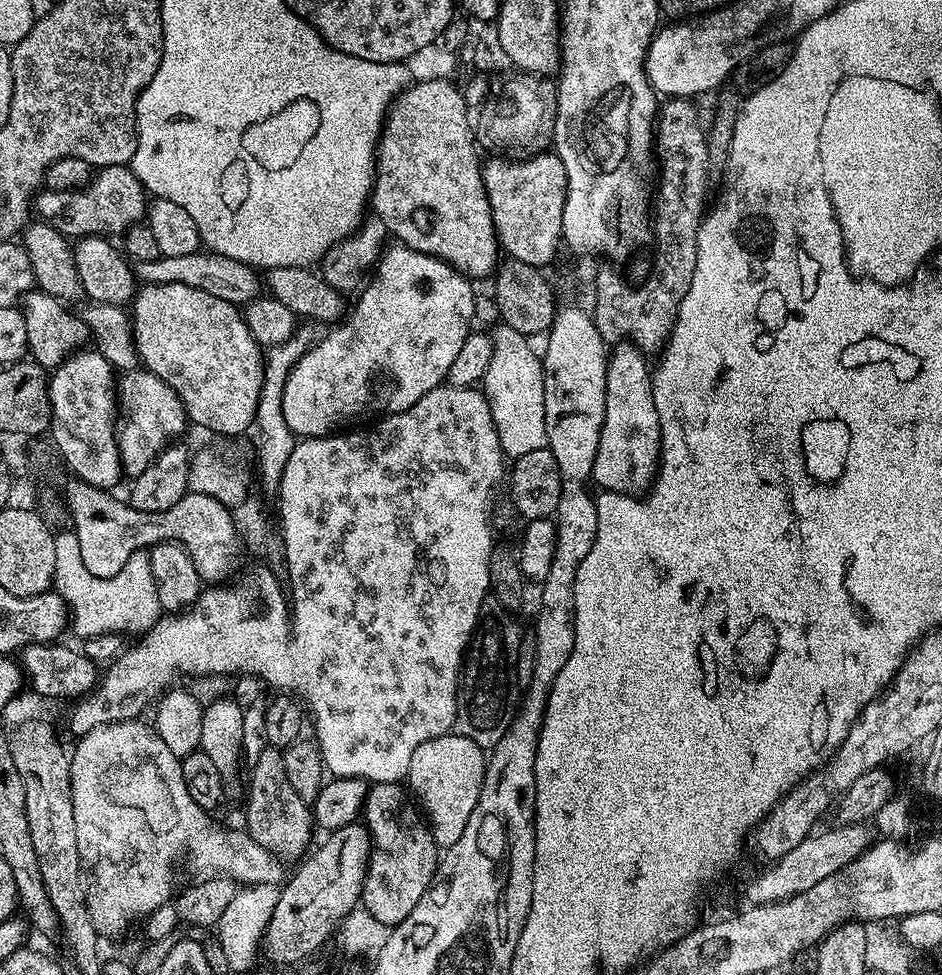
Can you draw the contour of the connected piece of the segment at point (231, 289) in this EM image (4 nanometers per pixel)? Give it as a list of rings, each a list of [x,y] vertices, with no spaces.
[[[211,250],[181,254],[179,258],[160,255],[154,261],[135,261],[134,271],[137,281],[144,284],[194,286],[194,290],[206,290],[206,294],[214,294],[214,298],[237,306],[250,303],[262,292],[262,276],[257,269]]]

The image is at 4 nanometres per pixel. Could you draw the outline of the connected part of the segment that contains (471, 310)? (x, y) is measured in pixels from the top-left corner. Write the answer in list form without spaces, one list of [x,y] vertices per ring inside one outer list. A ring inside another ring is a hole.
[[[399,242],[385,247],[356,305],[353,308],[351,305],[344,319],[319,337],[286,378],[282,414],[294,436],[327,436],[333,430],[347,429],[351,420],[360,420],[363,416],[410,410],[422,394],[430,394],[430,390],[445,383],[448,370],[458,358],[458,350],[464,342],[464,320],[476,312],[472,284],[469,277],[438,258],[410,250]]]

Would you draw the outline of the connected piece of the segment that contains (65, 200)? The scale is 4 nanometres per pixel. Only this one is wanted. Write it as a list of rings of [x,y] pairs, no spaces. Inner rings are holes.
[[[127,164],[101,168],[93,175],[92,181],[85,188],[75,190],[41,190],[36,193],[34,201],[34,212],[41,221],[61,222],[64,220],[62,232],[68,238],[83,238],[85,236],[103,236],[105,238],[123,237],[125,232],[135,224],[145,219],[150,207],[150,197],[145,192],[142,182],[133,174],[131,167]]]

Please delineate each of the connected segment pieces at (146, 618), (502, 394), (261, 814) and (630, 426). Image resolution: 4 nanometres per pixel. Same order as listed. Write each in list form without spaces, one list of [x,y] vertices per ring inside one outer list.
[[[71,530],[57,531],[54,542],[54,590],[63,596],[70,609],[70,628],[80,638],[106,635],[108,633],[143,634],[155,626],[161,619],[162,609],[159,604],[155,576],[151,572],[151,558],[147,551],[135,552],[110,578],[98,578],[86,570],[82,562],[82,550],[78,550],[78,538]]]
[[[502,323],[495,325],[496,329],[490,332],[492,341],[492,353],[490,354],[489,366],[485,371],[482,379],[482,391],[484,396],[488,399],[488,405],[492,411],[492,417],[494,418],[494,426],[498,430],[498,442],[502,446],[505,457],[515,458],[522,454],[530,454],[530,450],[538,450],[539,448],[545,447],[546,444],[546,430],[544,429],[544,366],[539,355],[536,356],[532,353],[529,337],[518,334],[518,330],[510,330],[510,326],[506,326]]]
[[[266,747],[257,764],[250,768],[250,774],[248,805],[244,808],[248,835],[258,842],[258,846],[270,850],[272,856],[279,856],[281,861],[299,861],[313,843],[314,823],[309,801],[298,798],[298,790],[294,790],[294,786],[290,786],[290,778],[286,778],[283,751]]]
[[[631,342],[615,345],[611,349],[608,357],[608,369],[606,370],[606,414],[602,422],[602,434],[598,438],[598,454],[594,454],[594,470],[592,471],[592,480],[597,484],[597,489],[605,492],[620,492],[623,496],[639,497],[647,493],[652,486],[652,481],[656,479],[656,469],[660,466],[660,423],[658,422],[657,411],[654,410],[654,398],[652,397],[652,372],[650,364],[646,361],[645,355]]]

